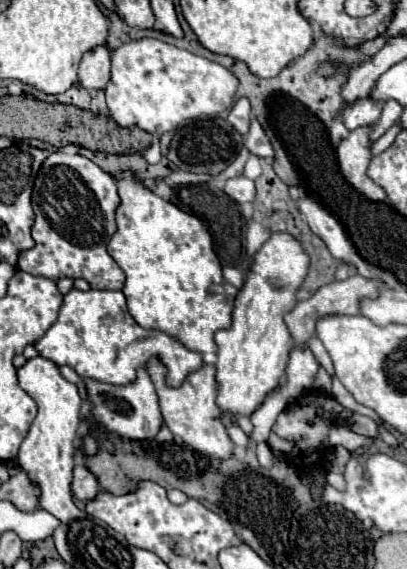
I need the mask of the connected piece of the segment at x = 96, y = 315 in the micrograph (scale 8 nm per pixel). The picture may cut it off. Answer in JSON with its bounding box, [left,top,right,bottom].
[35,289,203,387]

